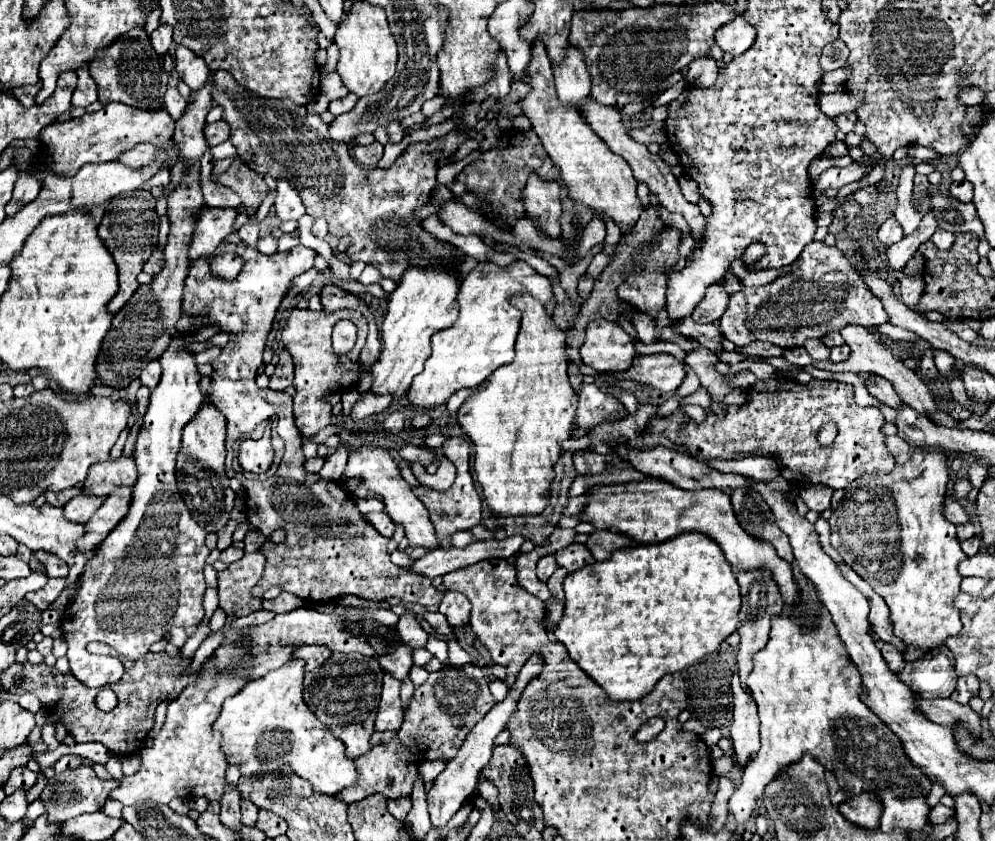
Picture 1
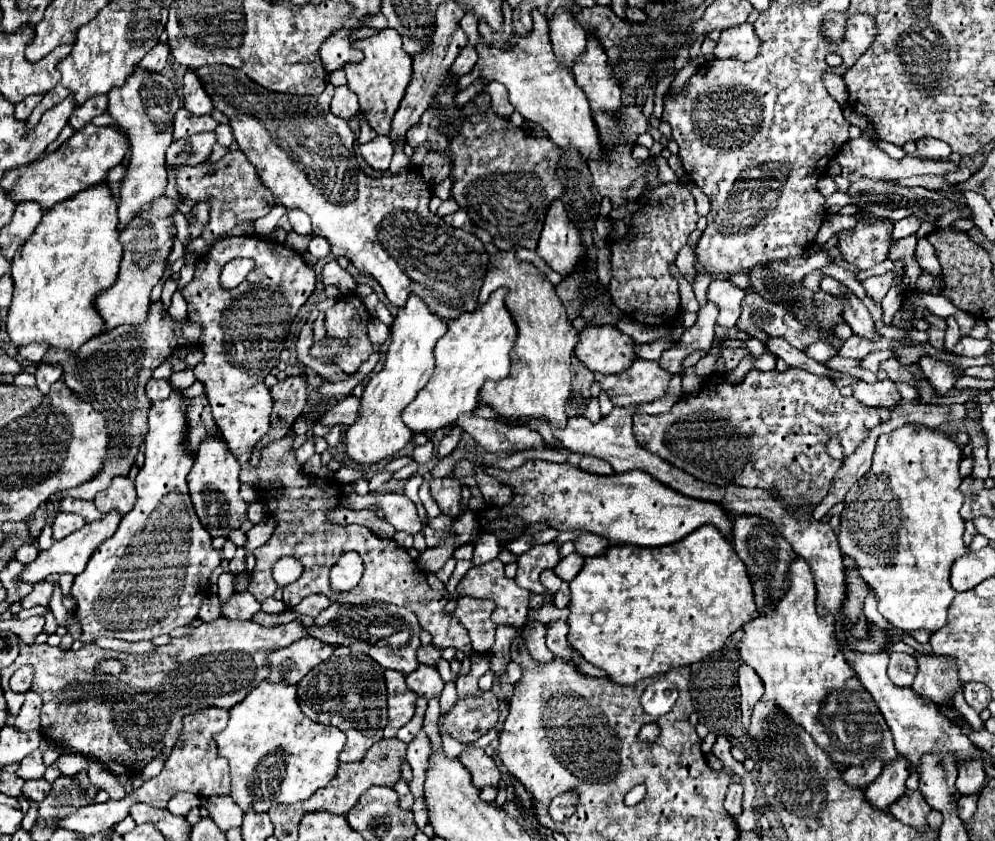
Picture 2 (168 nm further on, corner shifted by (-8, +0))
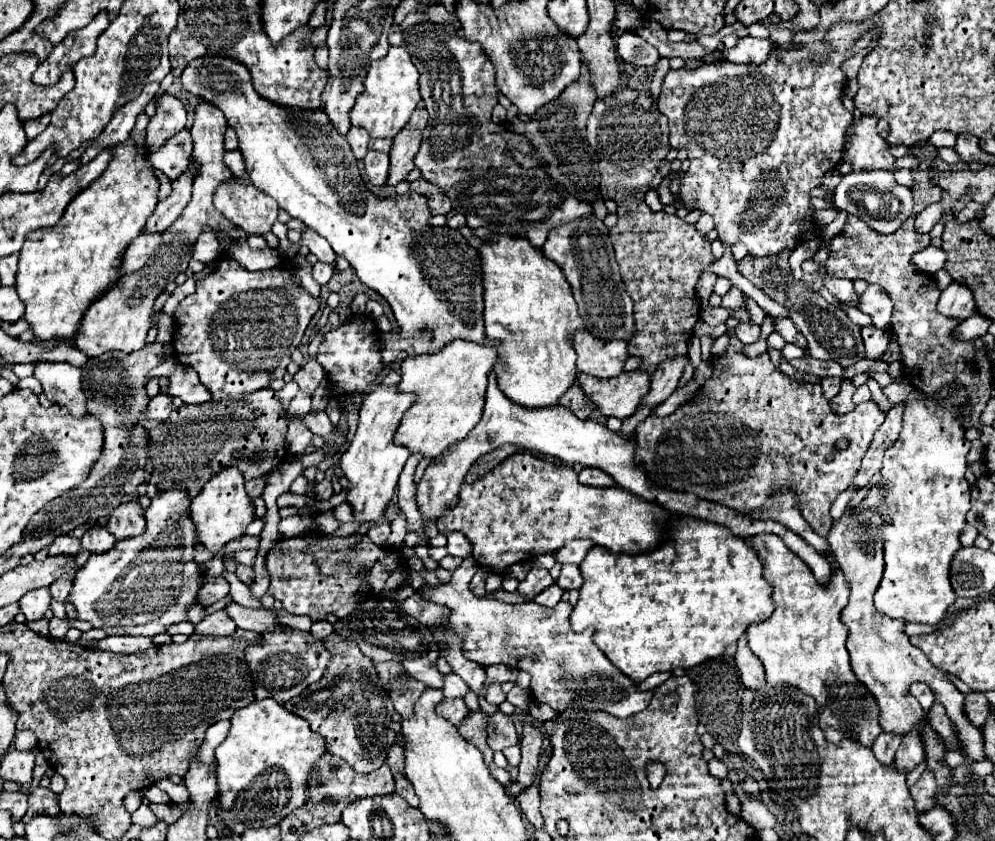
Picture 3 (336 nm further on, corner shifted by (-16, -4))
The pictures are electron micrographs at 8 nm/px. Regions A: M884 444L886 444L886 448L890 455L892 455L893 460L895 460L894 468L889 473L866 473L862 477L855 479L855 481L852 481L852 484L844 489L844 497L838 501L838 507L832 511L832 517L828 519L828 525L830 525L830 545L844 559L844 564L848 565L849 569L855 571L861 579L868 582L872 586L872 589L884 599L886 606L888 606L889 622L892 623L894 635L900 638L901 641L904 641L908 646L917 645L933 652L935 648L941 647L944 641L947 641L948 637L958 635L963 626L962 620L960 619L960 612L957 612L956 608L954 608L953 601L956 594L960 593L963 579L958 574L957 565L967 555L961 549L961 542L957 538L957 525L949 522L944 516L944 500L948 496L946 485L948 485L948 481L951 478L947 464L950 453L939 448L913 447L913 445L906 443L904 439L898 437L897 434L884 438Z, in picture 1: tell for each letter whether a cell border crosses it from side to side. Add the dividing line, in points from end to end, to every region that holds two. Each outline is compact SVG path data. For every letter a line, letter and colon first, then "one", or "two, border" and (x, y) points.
A: one

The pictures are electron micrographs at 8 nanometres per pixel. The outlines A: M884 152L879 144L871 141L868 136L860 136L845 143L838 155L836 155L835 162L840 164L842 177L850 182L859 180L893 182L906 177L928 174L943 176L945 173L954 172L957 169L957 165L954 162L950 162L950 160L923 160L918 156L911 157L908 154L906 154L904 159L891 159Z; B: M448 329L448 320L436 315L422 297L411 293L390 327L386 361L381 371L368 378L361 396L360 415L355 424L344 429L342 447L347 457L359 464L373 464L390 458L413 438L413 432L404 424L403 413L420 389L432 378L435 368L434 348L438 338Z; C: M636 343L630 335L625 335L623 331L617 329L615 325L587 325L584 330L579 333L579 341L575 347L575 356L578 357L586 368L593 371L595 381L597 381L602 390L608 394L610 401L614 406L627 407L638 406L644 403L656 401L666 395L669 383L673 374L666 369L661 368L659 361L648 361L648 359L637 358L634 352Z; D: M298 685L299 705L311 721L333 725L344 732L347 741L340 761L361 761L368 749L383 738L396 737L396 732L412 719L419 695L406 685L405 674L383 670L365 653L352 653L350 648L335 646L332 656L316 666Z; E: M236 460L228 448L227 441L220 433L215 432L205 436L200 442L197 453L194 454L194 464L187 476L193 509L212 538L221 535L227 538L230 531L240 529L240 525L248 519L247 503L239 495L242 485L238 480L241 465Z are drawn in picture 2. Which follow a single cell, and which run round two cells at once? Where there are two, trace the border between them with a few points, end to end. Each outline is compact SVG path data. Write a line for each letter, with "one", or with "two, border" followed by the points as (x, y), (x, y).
A: one
B: one
C: two, border (637, 358), (627, 368), (616, 374), (603, 374), (600, 372), (595, 374)
D: two, border (383, 670), (386, 688), (387, 719), (382, 729), (383, 737)
E: one

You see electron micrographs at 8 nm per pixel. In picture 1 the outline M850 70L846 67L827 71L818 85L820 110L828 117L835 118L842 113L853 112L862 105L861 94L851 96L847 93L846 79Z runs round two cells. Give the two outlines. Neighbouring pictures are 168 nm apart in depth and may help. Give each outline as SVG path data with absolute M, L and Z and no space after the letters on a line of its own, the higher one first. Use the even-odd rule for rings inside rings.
M846 67L835 69L834 71L827 71L822 75L821 82L818 85L819 96L829 95L831 93L847 92L846 89L846 79L850 75L850 70Z
M835 92L819 96L820 110L828 117L835 118L842 113L853 112L862 105L863 96L861 94L851 96L847 92Z

